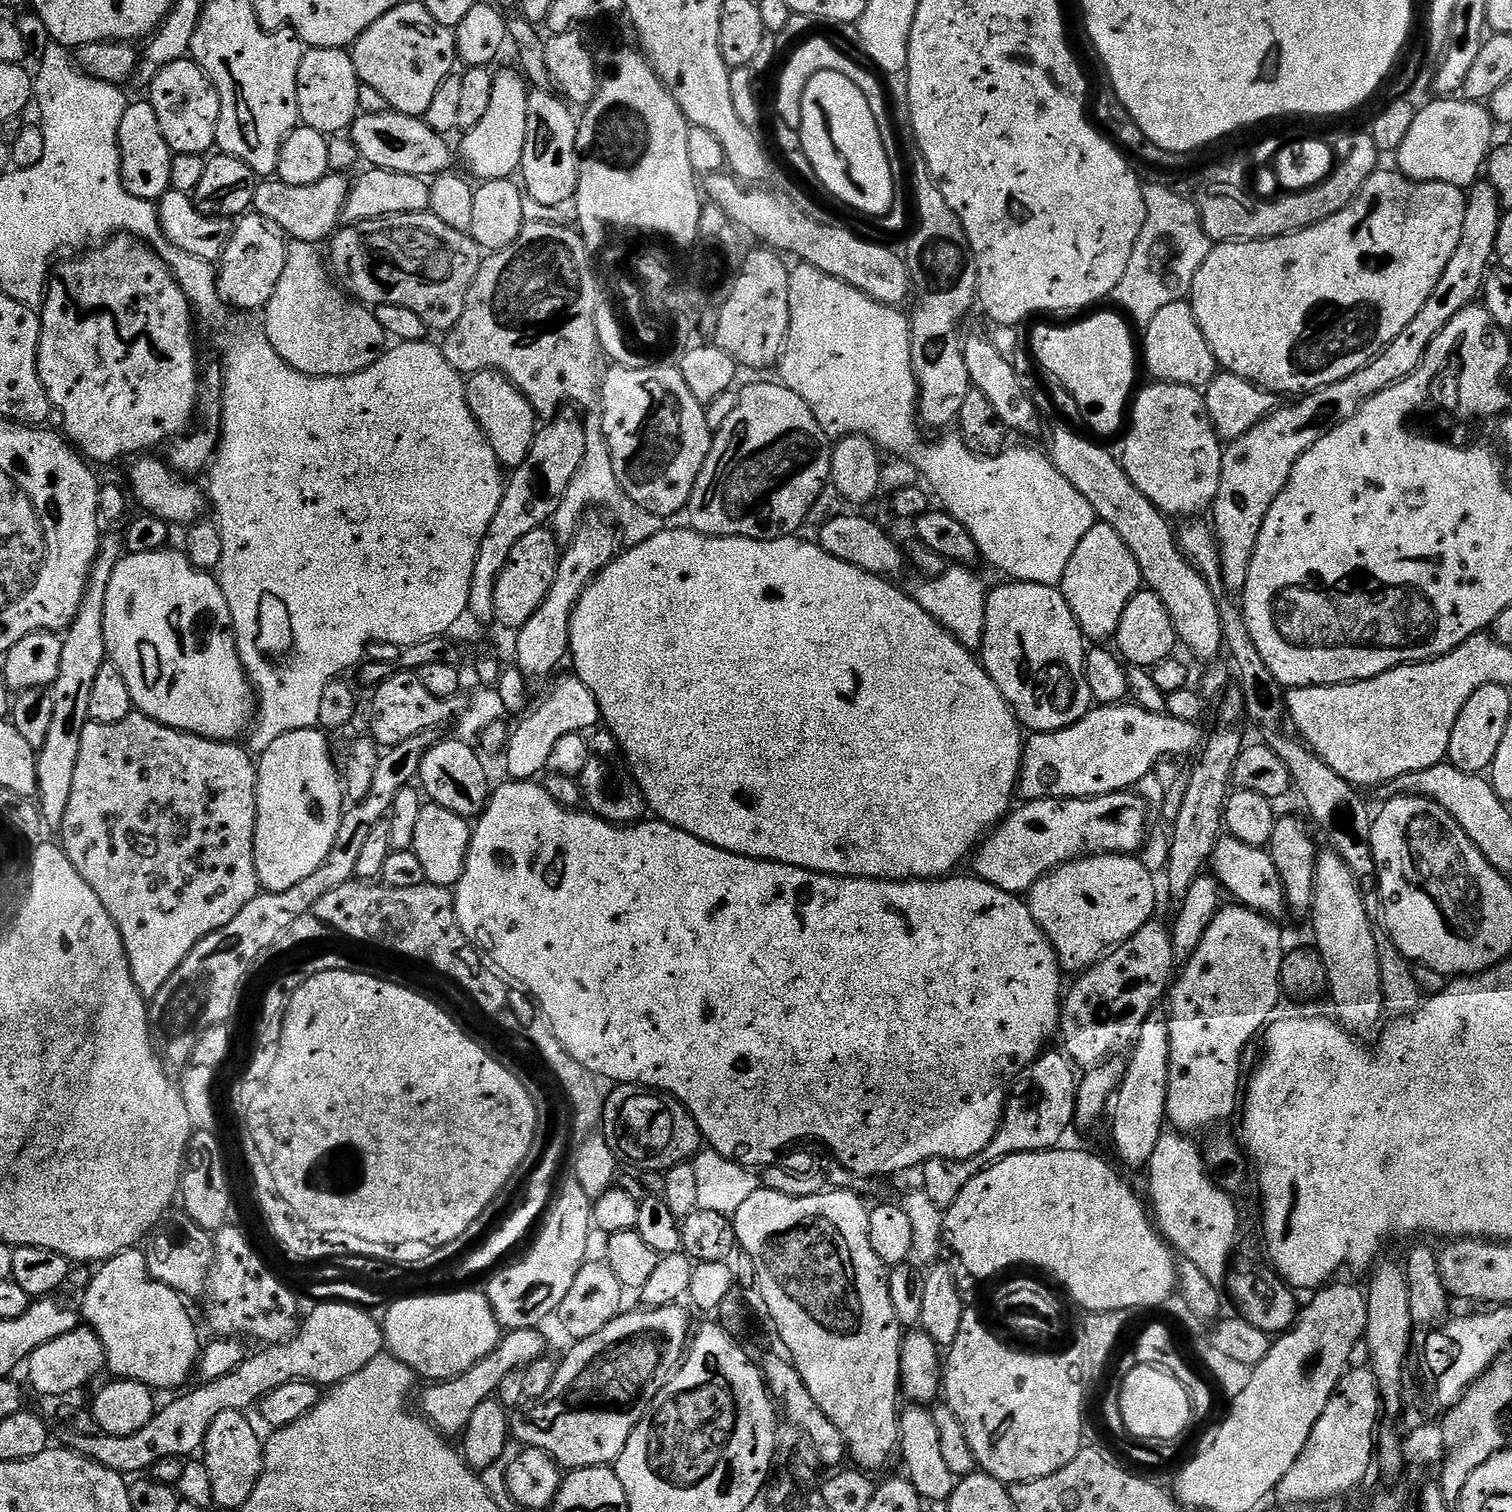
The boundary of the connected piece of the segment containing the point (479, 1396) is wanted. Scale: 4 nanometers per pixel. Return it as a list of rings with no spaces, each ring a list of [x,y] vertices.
[[[540,1328],[526,1330],[508,1330],[500,1337],[500,1344],[489,1356],[482,1358],[470,1370],[456,1376],[453,1380],[433,1383],[428,1386],[421,1398],[422,1415],[437,1432],[445,1437],[459,1437],[470,1422],[470,1414],[482,1406],[482,1402],[495,1397],[500,1391],[502,1381],[512,1372],[519,1372],[530,1366],[535,1360],[545,1359],[544,1336]]]

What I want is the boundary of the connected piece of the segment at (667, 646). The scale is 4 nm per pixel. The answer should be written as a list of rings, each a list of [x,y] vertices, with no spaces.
[[[690,526],[684,528],[665,527],[663,532],[654,534],[654,538],[646,538],[646,542],[633,544],[621,551],[615,560],[606,565],[594,577],[587,590],[580,596],[576,609],[570,618],[570,664],[574,667],[574,675],[581,679],[593,691],[594,698],[600,707],[600,719],[614,734],[619,751],[624,752],[626,767],[638,782],[642,794],[648,799],[651,815],[657,820],[664,820],[670,826],[686,830],[686,834],[694,834],[707,844],[718,846],[727,852],[739,856],[749,856],[752,860],[772,860],[775,864],[789,864],[805,868],[811,872],[825,872],[827,876],[865,876],[871,880],[938,880],[953,875],[960,863],[967,861],[975,853],[978,845],[987,837],[989,831],[996,827],[1014,807],[1014,797],[1020,783],[1020,763],[1024,757],[1025,733],[1022,725],[1012,713],[1012,708],[1002,698],[1002,690],[994,686],[990,674],[983,663],[974,655],[973,649],[962,646],[945,628],[918,602],[912,600],[907,591],[895,588],[891,579],[875,576],[866,570],[858,570],[858,566],[850,566],[820,548],[819,543],[800,538],[783,540],[751,540],[741,536],[707,536],[695,532]]]

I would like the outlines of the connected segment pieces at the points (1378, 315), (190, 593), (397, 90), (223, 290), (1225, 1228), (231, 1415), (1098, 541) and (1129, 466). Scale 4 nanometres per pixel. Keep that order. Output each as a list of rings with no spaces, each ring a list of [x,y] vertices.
[[[1377,170],[1366,178],[1362,190],[1338,214],[1326,218],[1309,228],[1297,232],[1287,232],[1284,236],[1272,236],[1268,240],[1238,240],[1220,242],[1212,249],[1212,253],[1202,262],[1202,270],[1194,274],[1190,303],[1194,310],[1194,318],[1198,318],[1198,326],[1214,354],[1217,365],[1225,372],[1232,372],[1249,380],[1251,384],[1273,394],[1280,392],[1296,392],[1307,394],[1322,386],[1330,386],[1334,382],[1342,382],[1342,378],[1350,378],[1354,370],[1362,370],[1383,348],[1390,346],[1402,330],[1414,319],[1414,314],[1422,310],[1426,298],[1430,298],[1434,286],[1438,286],[1438,278],[1442,278],[1442,270],[1450,262],[1458,241],[1462,238],[1462,222],[1466,219],[1466,202],[1468,197],[1465,189],[1450,186],[1442,182],[1426,182],[1410,180],[1398,170],[1384,172]]]
[[[168,551],[128,554],[118,562],[110,578],[110,590],[106,590],[107,659],[126,678],[135,711],[207,740],[239,741],[256,719],[258,701],[236,649],[226,594],[222,594],[220,581],[213,573],[198,570],[183,551]]]
[[[406,2],[378,18],[351,45],[350,55],[361,84],[374,86],[391,111],[418,117],[423,117],[438,86],[458,64],[455,31],[434,22],[420,2]]]
[[[245,214],[235,221],[230,242],[216,264],[216,289],[221,302],[229,309],[241,308],[244,312],[263,310],[270,302],[278,278],[282,278],[282,270],[286,270],[286,254],[288,253],[289,237],[285,236],[278,222],[270,222],[270,218],[255,214]]]
[[[1175,1130],[1165,1131],[1161,1136],[1146,1165],[1148,1192],[1152,1195],[1150,1208],[1159,1231],[1169,1245],[1183,1259],[1194,1262],[1202,1274],[1220,1282],[1227,1277],[1238,1248],[1236,1235],[1240,1232],[1240,1212],[1232,1201],[1235,1199],[1214,1179],[1201,1145],[1192,1140],[1195,1139]]]
[[[226,1410],[210,1422],[210,1430],[204,1435],[202,1463],[210,1474],[210,1494],[213,1505],[220,1508],[243,1509],[244,1504],[254,1494],[260,1474],[264,1470],[264,1444],[262,1436],[247,1420],[243,1411]]]
[[[1098,522],[1092,527],[1090,534],[1086,534],[1086,538],[1078,542],[1078,550],[1074,550],[1074,554],[1070,557],[1070,562],[1066,566],[1066,574],[1058,587],[1060,593],[1066,598],[1078,626],[1084,631],[1085,637],[1092,642],[1108,642],[1115,637],[1118,622],[1122,622],[1122,610],[1126,610],[1130,598],[1134,598],[1136,593],[1141,591],[1142,581],[1138,562],[1134,554],[1130,554],[1126,542],[1118,538],[1118,534],[1110,525]]]
[[[1152,382],[1149,385],[1135,393],[1130,408],[1130,427],[1122,455],[1124,473],[1165,516],[1199,517],[1203,508],[1211,509],[1212,500],[1218,494],[1224,457],[1220,435],[1208,417],[1204,392],[1185,384]]]

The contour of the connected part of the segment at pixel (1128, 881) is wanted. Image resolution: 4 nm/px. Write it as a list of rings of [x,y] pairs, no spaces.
[[[1105,852],[1047,872],[1026,893],[1026,903],[1056,951],[1061,969],[1079,974],[1104,959],[1117,944],[1125,944],[1157,915],[1156,880],[1135,855]]]

